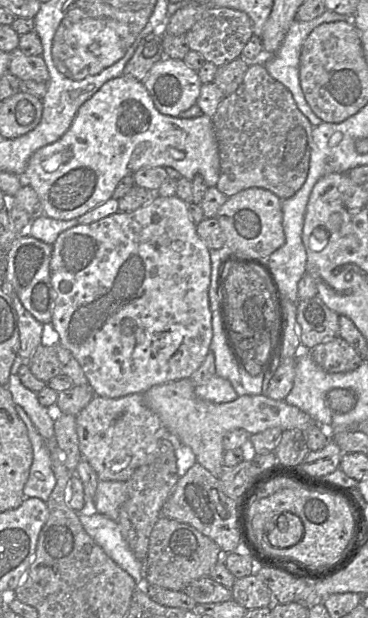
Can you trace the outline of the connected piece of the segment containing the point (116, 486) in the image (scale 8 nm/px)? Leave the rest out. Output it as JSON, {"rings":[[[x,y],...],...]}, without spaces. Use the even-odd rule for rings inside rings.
{"rings":[[[100,480],[94,497],[97,513],[117,521],[121,506],[129,497],[126,482]]]}

